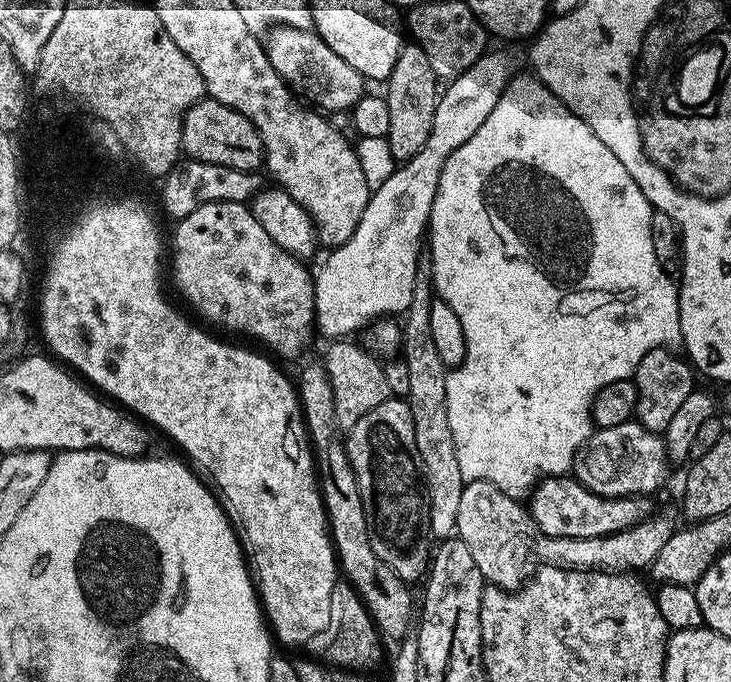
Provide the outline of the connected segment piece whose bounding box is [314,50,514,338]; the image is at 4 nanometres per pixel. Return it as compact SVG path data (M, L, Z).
M488 50L462 74L451 77L445 88L443 85L426 146L371 189L366 210L362 210L362 218L358 218L358 226L354 226L354 234L331 249L320 269L315 269L315 327L319 335L321 332L327 338L352 338L359 328L367 329L381 318L408 311L414 294L417 262L422 258L420 244L422 248L442 170L450 154L454 154L462 142L468 142L478 126L486 122L513 75L506 53Z

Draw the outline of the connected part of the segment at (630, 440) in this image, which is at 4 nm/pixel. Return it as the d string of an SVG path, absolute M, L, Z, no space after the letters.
M635 419L622 426L596 428L590 439L576 453L575 479L594 494L606 498L653 494L664 484L670 461L664 449L663 435L646 430Z

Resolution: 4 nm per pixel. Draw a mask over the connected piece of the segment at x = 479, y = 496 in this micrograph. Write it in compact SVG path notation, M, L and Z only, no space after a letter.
M470 480L465 483L462 490L462 502L458 506L458 518L456 519L455 535L462 542L466 542L474 562L478 562L478 570L482 573L485 581L489 585L505 590L515 590L525 583L524 567L528 564L532 552L536 552L537 561L555 564L566 568L578 568L581 570L599 570L602 572L632 572L647 569L658 558L658 553L662 551L662 546L670 542L673 532L677 531L678 524L675 524L668 516L649 515L648 519L641 524L635 524L632 528L627 528L621 532L615 532L609 536L599 536L598 538L554 538L541 534L537 524L532 521L531 511L524 508L519 499L514 496L507 496L498 486L490 482L481 480Z

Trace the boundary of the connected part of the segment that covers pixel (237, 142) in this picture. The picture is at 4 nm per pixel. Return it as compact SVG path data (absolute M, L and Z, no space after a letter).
M211 98L199 100L197 104L190 106L190 110L184 112L184 118L180 122L180 147L185 157L214 162L214 166L231 166L233 170L243 172L256 172L264 163L264 147L253 124L245 116L238 114L238 110Z

